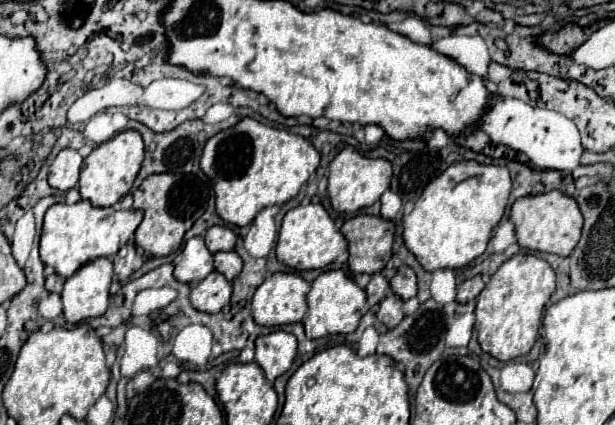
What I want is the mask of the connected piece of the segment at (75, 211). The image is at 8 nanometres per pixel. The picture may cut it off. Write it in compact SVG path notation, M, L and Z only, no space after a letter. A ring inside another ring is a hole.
M84 199L74 205L54 203L44 217L44 227L40 237L40 257L44 265L54 267L54 271L60 277L70 277L78 267L96 257L116 255L118 249L134 236L140 221L142 221L140 209L116 211L112 207L94 207Z

